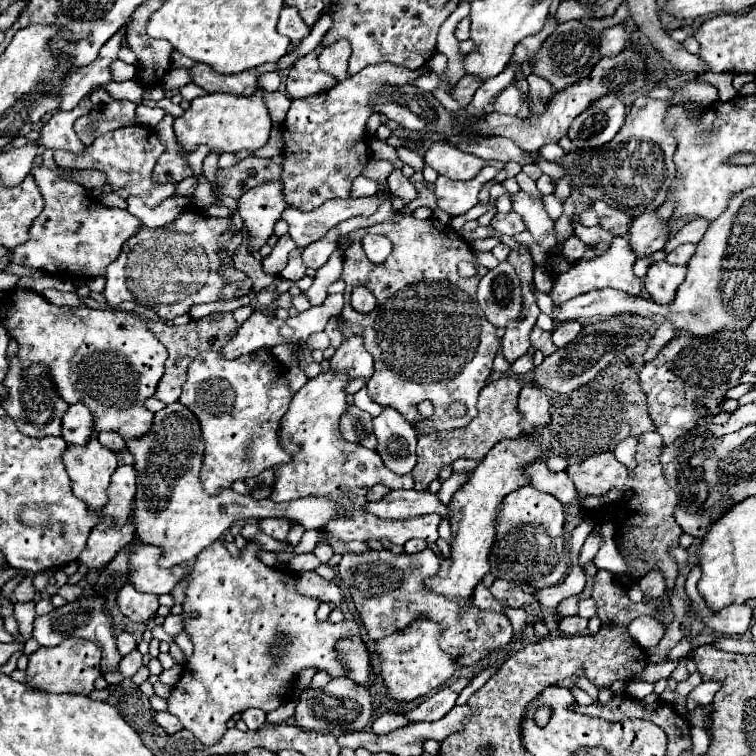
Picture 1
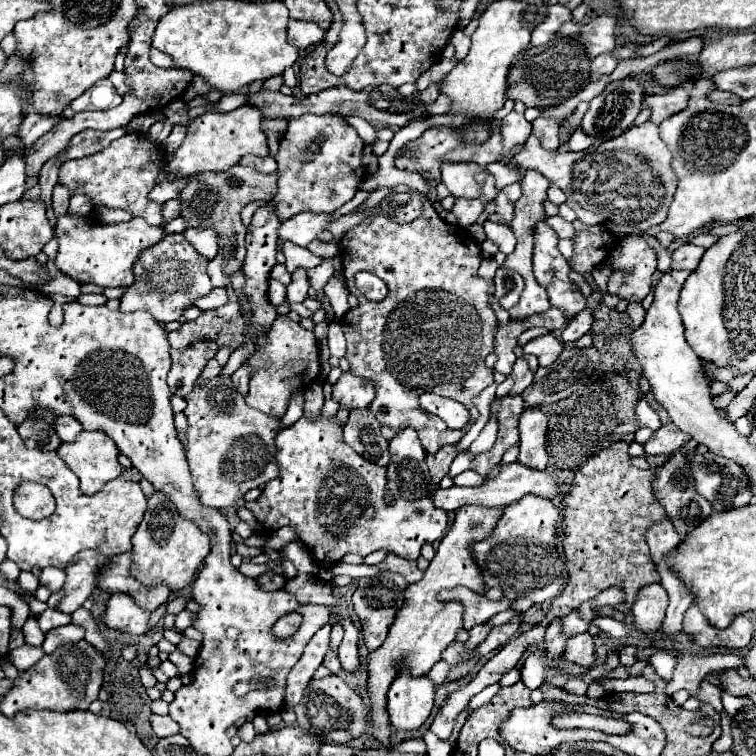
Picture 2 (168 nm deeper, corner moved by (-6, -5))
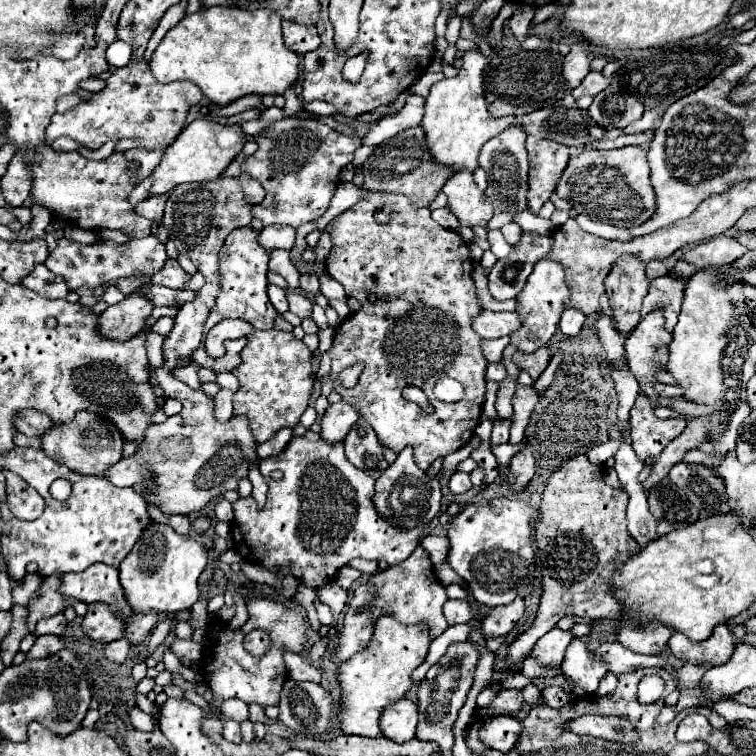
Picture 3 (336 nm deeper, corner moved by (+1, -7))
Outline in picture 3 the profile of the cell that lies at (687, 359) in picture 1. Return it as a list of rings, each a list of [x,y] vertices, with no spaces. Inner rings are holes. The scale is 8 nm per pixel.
[[[641,394],[631,410],[631,438],[639,460],[661,454],[661,450],[685,430],[685,420],[681,418],[657,418],[651,404]]]

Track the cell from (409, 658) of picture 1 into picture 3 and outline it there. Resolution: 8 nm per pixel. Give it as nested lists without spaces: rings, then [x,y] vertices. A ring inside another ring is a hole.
[[[401,698],[393,706],[387,706],[387,710],[379,718],[381,734],[393,742],[407,742],[415,738],[415,726],[417,726],[417,704]]]

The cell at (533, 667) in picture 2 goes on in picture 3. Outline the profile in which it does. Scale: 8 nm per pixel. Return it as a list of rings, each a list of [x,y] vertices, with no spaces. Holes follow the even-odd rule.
[[[527,684],[521,692],[523,692],[523,700],[525,700],[529,706],[533,706],[533,708],[535,708],[535,706],[541,706],[541,702],[543,702],[543,700],[541,700],[541,692],[539,692],[539,688],[537,688],[535,684]]]

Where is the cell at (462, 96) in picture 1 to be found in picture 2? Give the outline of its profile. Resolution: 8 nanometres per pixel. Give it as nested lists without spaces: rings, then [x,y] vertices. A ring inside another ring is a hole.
[[[440,94],[436,98],[436,102],[432,104],[432,108],[428,108],[428,116],[432,116],[432,114],[446,114],[450,110],[450,106],[452,106],[452,100],[448,96]]]

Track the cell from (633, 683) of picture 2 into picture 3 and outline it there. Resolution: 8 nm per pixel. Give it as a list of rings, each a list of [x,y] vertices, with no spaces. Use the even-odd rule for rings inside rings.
[[[649,675],[645,676],[639,682],[639,702],[641,704],[649,704],[661,698],[664,691],[664,681],[660,676]]]

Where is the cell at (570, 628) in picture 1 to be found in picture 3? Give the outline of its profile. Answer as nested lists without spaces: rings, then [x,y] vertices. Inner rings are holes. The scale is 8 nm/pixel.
[[[575,638],[567,652],[565,660],[561,664],[561,672],[565,678],[573,680],[579,688],[585,690],[585,694],[595,694],[599,688],[599,680],[605,676],[605,664],[591,652],[587,646]]]

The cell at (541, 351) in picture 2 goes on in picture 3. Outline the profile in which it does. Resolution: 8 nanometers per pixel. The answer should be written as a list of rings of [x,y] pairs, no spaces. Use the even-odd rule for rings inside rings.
[[[547,346],[539,348],[539,350],[533,352],[533,354],[521,354],[521,352],[515,352],[515,354],[513,354],[513,362],[515,362],[521,370],[527,370],[533,380],[537,380],[537,378],[541,376],[541,372],[547,368],[549,360],[551,360],[551,354],[549,354],[549,348],[547,348]]]

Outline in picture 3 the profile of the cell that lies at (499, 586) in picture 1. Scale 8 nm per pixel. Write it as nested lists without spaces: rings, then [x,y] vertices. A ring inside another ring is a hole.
[[[417,546],[407,560],[397,566],[389,566],[383,572],[377,572],[369,584],[375,586],[375,598],[371,602],[371,616],[373,622],[381,616],[393,616],[397,622],[405,626],[413,626],[425,622],[430,628],[431,640],[441,635],[448,627],[443,614],[443,604],[447,602],[445,586],[437,580],[429,554],[423,546]]]

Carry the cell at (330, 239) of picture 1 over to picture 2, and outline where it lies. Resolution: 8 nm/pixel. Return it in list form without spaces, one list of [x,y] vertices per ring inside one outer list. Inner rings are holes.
[[[322,258],[322,264],[308,270],[308,278],[310,278],[310,284],[316,288],[316,290],[322,290],[326,286],[326,282],[332,278],[334,274],[334,260],[332,258]]]

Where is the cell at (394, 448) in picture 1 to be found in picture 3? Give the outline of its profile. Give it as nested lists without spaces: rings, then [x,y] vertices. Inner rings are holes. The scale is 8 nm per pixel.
[[[407,446],[403,452],[397,454],[397,460],[381,474],[375,484],[373,504],[377,512],[395,528],[411,530],[417,526],[429,524],[441,510],[441,492],[437,492],[437,482],[429,480],[425,472],[413,462],[413,448]],[[435,488],[435,490],[433,490]]]

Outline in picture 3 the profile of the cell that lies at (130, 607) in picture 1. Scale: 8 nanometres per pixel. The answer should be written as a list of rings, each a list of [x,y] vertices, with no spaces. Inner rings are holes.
[[[101,602],[89,604],[89,610],[81,622],[81,628],[91,640],[97,640],[97,642],[113,642],[123,638],[125,634],[125,626],[119,622],[119,618],[113,616],[109,606]]]

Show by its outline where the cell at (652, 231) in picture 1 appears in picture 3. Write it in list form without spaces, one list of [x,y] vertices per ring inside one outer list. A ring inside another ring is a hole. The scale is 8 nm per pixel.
[[[621,258],[609,272],[605,286],[613,310],[613,326],[619,334],[629,336],[641,322],[641,302],[649,288],[645,264],[637,262],[637,258]]]

